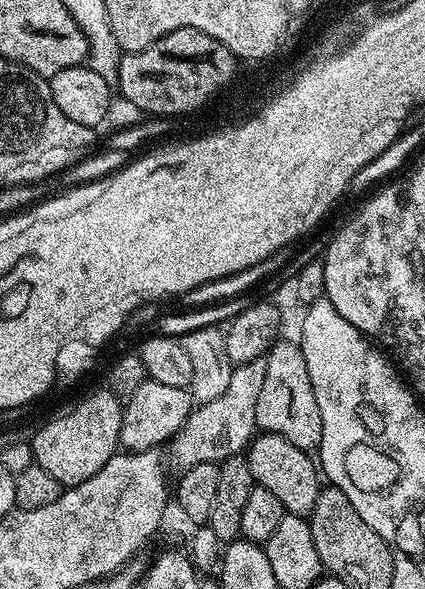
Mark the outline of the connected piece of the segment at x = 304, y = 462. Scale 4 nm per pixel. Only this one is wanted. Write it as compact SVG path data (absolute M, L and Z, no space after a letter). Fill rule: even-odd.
M261 431L246 449L246 459L253 481L259 487L270 490L270 494L274 494L278 502L282 502L285 513L305 518L311 516L314 502L318 502L322 487L317 461L308 456L311 455L305 449L294 446L294 442L286 442L286 438L265 431Z

